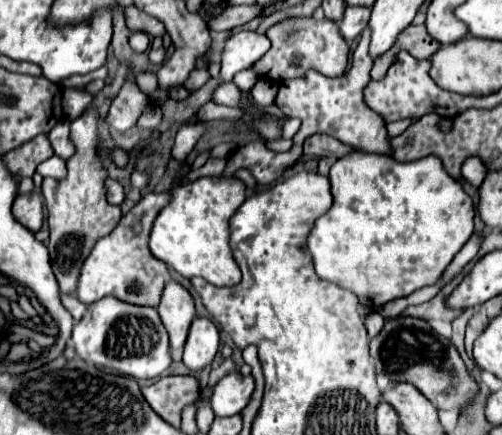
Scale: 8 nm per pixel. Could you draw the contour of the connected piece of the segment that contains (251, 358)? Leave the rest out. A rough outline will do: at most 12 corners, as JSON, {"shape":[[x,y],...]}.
{"shape":[[257,347],[243,349],[245,363],[251,365],[253,375],[263,375]]}

